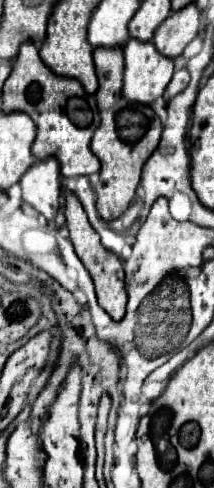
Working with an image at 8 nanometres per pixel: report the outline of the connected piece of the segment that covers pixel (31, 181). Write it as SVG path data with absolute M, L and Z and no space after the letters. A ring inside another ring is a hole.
M55 158L33 164L21 178L23 200L47 220L53 220L61 206L61 170Z

